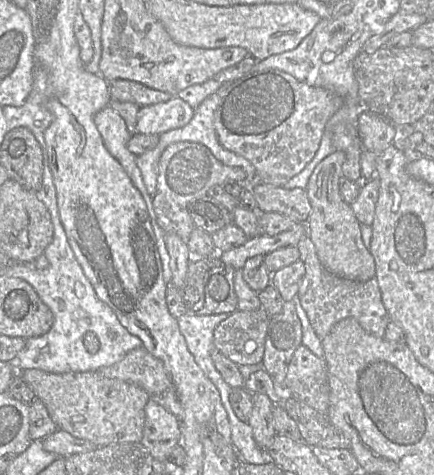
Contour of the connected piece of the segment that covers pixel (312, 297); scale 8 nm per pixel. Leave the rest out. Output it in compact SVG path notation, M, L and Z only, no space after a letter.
M309 236L303 237L297 244L300 260L305 265L305 275L301 281L297 298L307 314L315 334L322 340L339 321L352 317L369 334L383 338L390 317L381 298L377 279L374 277L365 282L340 278L329 273L320 263L316 248Z

